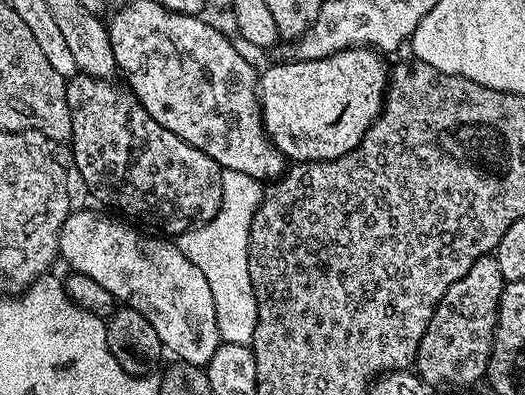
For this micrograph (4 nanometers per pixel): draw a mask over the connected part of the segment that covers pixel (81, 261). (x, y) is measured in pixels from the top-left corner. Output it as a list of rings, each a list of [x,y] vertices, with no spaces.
[[[82,209],[79,213],[78,210],[71,212],[62,224],[62,232],[58,235],[58,252],[61,260],[66,260],[79,273],[79,278],[95,281],[97,285],[104,287],[104,291],[112,291],[112,295],[119,302],[128,303],[129,308],[144,315],[144,319],[152,323],[156,335],[160,335],[162,348],[167,354],[175,353],[174,357],[179,362],[188,365],[205,366],[220,344],[218,325],[215,323],[214,300],[208,281],[204,279],[200,269],[179,251],[173,240],[163,239],[161,236],[149,237],[148,234],[125,225],[130,224],[125,220],[114,217],[93,213],[90,209]]]

